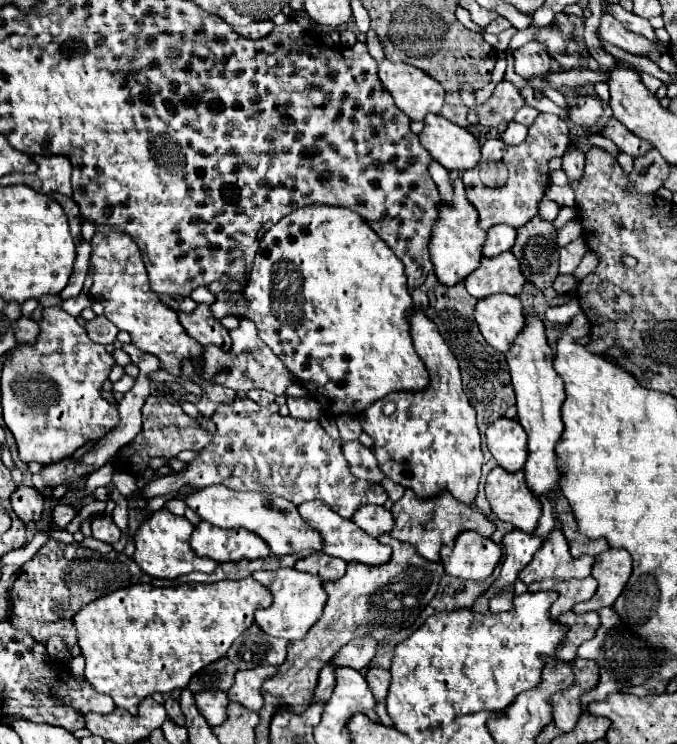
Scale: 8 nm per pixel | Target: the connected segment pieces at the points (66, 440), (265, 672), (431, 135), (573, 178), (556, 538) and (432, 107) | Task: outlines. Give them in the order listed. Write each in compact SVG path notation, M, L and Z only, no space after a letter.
M60 306L44 308L40 324L40 336L36 346L24 346L24 350L12 350L8 362L2 370L2 410L8 430L16 438L18 454L22 462L54 464L64 458L70 458L78 448L92 440L100 440L112 428L118 426L118 406L106 402L100 396L100 388L108 378L114 358L104 350L104 346L92 342L84 330L68 312Z
M256 666L250 670L238 670L236 682L232 688L228 688L228 700L238 702L242 708L258 712L262 706L262 694L260 686L268 676L272 676L278 670L278 666Z
M428 114L424 118L424 130L418 136L430 156L450 172L470 170L480 160L478 140L466 128L440 114Z
M572 148L570 152L564 154L562 160L564 160L562 168L564 168L568 180L570 182L580 182L582 172L584 172L584 154L578 148Z
M556 528L548 534L540 550L534 554L530 564L526 564L518 578L524 584L532 584L544 578L586 578L590 576L592 562L592 556L572 558L568 542L564 542L564 534L560 534Z
M380 62L380 80L396 100L396 106L410 118L422 120L428 112L440 112L444 104L444 88L424 70L412 64Z

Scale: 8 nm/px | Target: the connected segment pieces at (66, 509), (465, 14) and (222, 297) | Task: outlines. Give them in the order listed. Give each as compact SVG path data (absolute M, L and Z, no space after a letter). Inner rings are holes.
M60 504L60 506L54 506L52 508L52 522L58 526L58 528L66 528L66 524L74 518L74 508L72 506L64 506L64 504Z
M460 5L457 6L455 15L457 19L468 29L474 30L478 33L483 33L484 29L477 24L474 24L470 18L470 14L467 10L462 8Z
M218 294L216 302L210 306L210 312L216 320L222 320L224 316L244 316L246 300L242 294Z

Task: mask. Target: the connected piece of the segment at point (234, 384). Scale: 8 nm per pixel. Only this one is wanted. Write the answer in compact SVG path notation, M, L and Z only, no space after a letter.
M240 320L240 328L230 332L232 338L232 350L224 352L224 350L216 350L216 346L208 346L204 348L204 378L212 378L212 382L222 384L226 388L232 390L252 390L252 388L260 388L260 390L268 390L276 396L280 396L292 382L296 382L292 378L292 374L288 374L288 370L284 370L284 366L280 366L280 360L276 358L276 354L272 354L272 350L268 350L268 346L264 346L264 342L260 342L260 336L256 334L256 326L252 326L252 322L248 320Z

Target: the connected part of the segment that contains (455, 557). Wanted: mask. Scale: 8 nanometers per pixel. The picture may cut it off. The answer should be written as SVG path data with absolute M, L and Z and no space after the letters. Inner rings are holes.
M476 532L460 534L460 538L456 538L454 548L446 546L440 552L440 562L442 562L444 570L450 576L464 578L464 580L484 580L484 578L488 578L494 572L494 568L500 562L500 558L502 558L502 548L496 542L492 542L490 538L482 538Z

